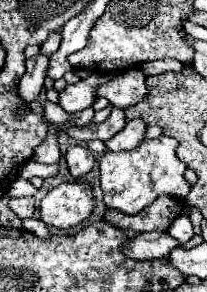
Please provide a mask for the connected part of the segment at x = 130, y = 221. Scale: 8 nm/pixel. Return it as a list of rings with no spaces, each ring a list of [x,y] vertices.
[[[157,197],[153,205],[145,207],[137,215],[125,215],[115,209],[107,209],[103,219],[119,229],[125,231],[135,231],[135,233],[145,233],[145,231],[167,231],[169,225],[181,215],[183,201],[175,197]]]

